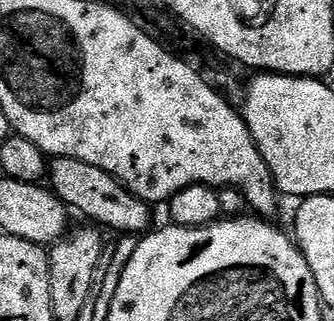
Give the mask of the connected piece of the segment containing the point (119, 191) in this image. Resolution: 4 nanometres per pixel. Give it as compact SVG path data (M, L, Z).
M55 157L49 163L50 190L72 212L80 211L84 220L98 225L100 228L108 227L111 231L119 231L123 235L138 236L152 226L152 208L144 199L139 199L128 191L119 180L109 173L97 169L97 165L89 165L85 161L77 161L73 157Z

